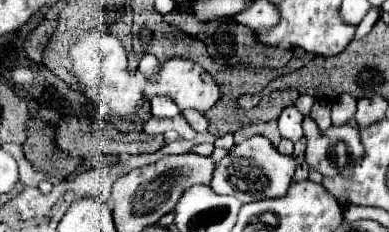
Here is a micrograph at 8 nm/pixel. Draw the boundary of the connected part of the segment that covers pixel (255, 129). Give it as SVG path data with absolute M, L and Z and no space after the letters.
M277 121L247 125L247 127L243 127L243 129L239 129L239 131L235 133L235 141L239 143L239 141L245 141L247 137L253 137L253 135L263 135L263 137L267 137L275 147L277 147L277 143L281 141L281 135L279 135L279 131L277 131Z

